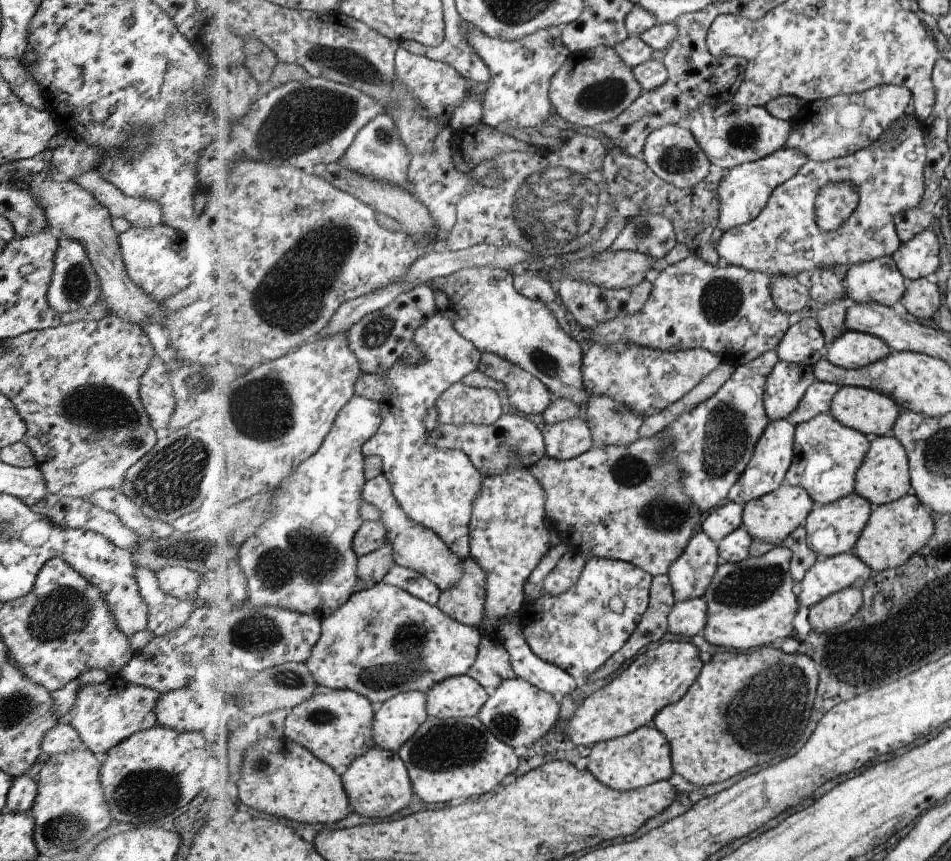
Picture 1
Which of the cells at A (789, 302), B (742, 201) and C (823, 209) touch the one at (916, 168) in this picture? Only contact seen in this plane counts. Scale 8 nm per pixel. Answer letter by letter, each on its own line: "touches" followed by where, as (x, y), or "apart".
A: touches (788, 275)
B: touches (768, 199)
C: touches (849, 216)

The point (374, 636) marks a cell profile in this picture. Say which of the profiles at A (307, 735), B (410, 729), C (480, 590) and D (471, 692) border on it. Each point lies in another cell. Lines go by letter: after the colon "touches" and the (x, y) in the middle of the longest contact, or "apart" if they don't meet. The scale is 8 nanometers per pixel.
A: touches (357, 692)
B: touches (403, 692)
C: touches (455, 619)
D: touches (446, 679)

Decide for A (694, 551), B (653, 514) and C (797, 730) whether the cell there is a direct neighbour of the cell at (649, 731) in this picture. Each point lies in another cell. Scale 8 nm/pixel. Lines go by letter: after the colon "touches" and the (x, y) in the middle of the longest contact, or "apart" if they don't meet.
A: apart
B: apart
C: touches (669, 743)

